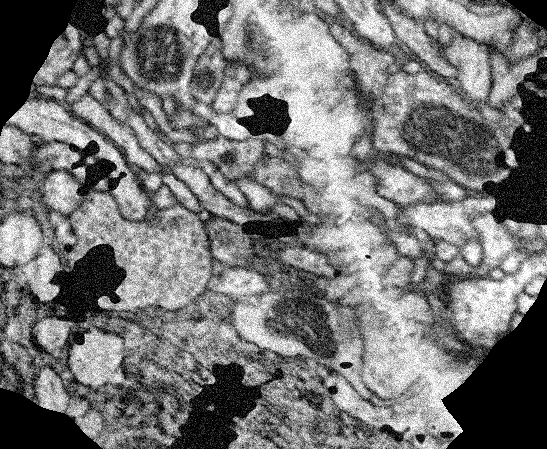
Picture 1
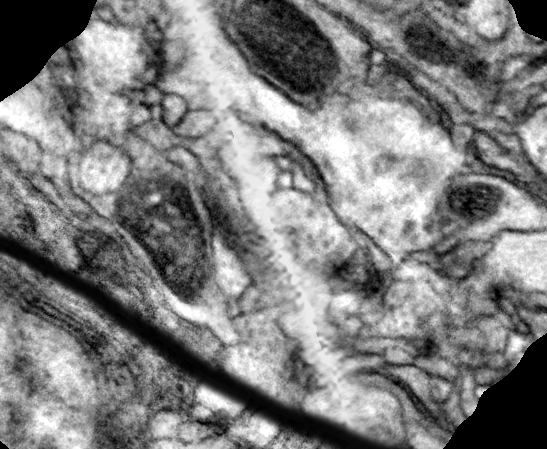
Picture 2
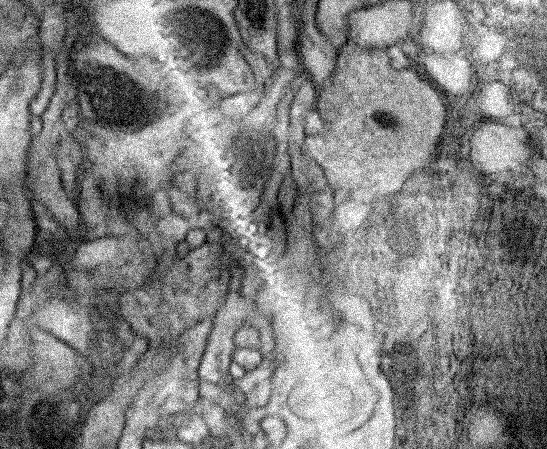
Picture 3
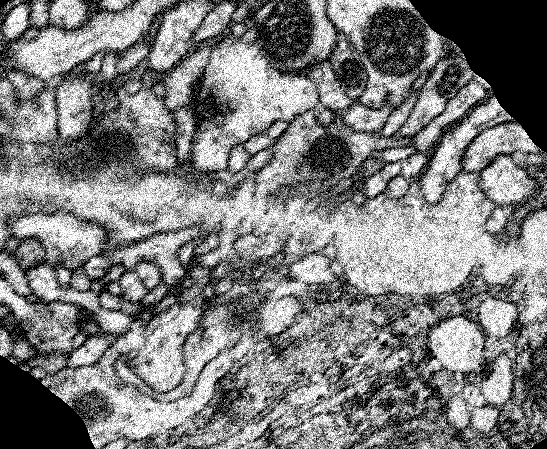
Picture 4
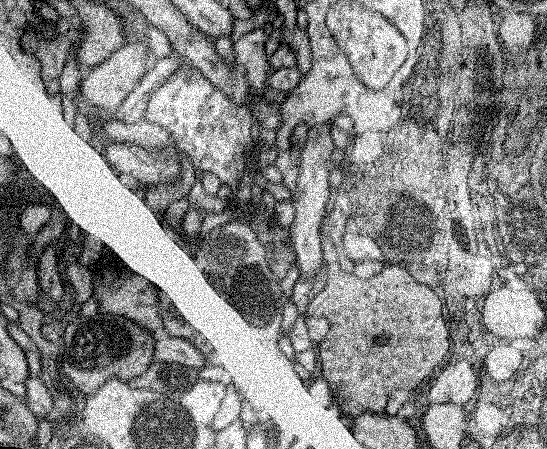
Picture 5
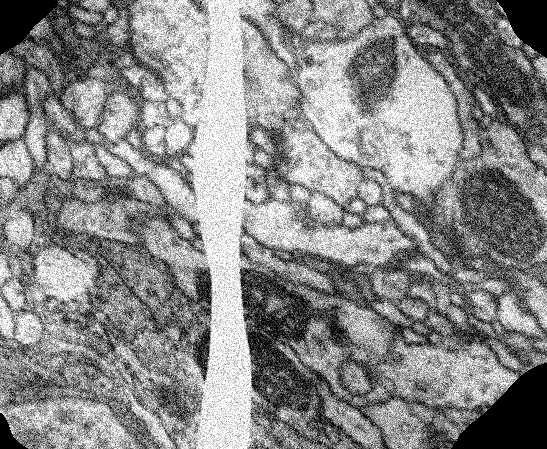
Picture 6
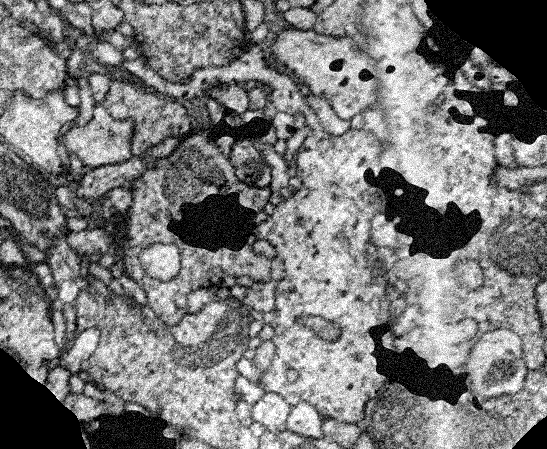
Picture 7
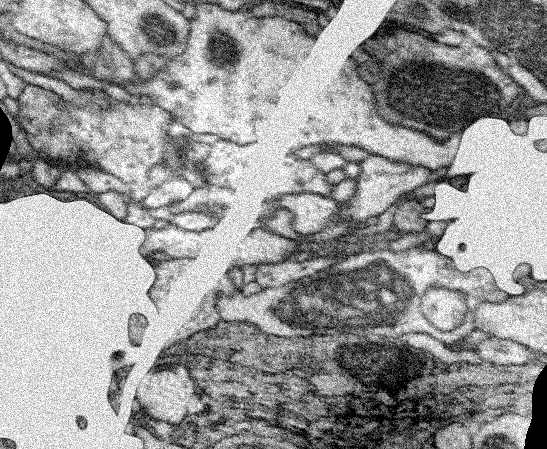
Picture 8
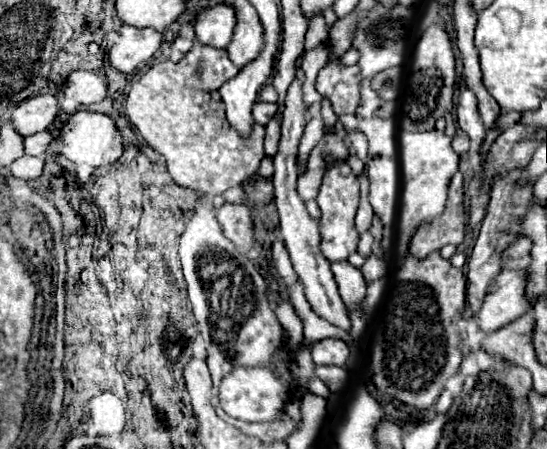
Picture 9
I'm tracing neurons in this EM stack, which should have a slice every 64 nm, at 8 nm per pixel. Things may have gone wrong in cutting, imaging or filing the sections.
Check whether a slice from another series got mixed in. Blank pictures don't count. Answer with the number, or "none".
7

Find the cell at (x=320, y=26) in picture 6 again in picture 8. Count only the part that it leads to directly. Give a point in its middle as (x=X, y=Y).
(x=147, y=63)

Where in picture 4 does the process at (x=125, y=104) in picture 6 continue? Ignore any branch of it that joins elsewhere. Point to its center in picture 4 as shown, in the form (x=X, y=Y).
(x=504, y=138)

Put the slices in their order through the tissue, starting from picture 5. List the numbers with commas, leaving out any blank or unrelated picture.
5, 3, 4, 1, 9, 2, 8, 6

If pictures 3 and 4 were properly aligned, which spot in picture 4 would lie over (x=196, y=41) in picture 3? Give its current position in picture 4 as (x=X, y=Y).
(x=397, y=48)

